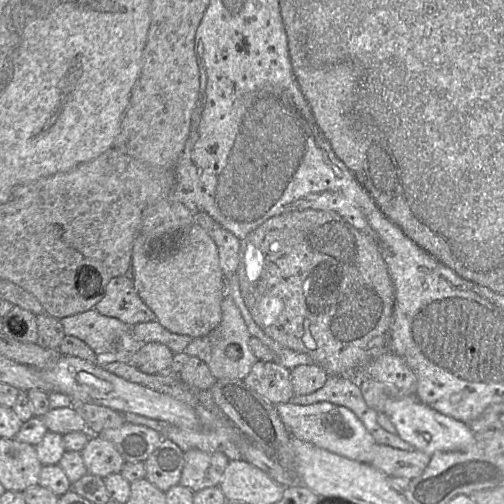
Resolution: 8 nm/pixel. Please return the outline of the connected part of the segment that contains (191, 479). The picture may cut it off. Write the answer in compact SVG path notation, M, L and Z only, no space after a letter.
M192 449L184 453L184 468L180 485L194 493L209 487L219 487L230 460L222 452L208 453Z

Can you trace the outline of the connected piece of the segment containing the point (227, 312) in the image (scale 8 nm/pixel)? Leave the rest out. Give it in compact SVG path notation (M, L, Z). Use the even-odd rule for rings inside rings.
M230 296L222 301L222 319L219 325L203 337L193 339L184 353L204 361L216 380L244 380L250 373L252 366L258 361L249 347L251 336L244 319Z

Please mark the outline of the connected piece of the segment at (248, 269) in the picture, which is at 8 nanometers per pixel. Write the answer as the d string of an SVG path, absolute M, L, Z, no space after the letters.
M305 209L286 212L269 218L241 240L239 265L237 267L240 292L246 307L256 324L280 345L298 353L309 355L328 376L353 379L361 369L377 357L393 353L390 342L390 327L394 307L394 287L381 251L373 239L356 229L334 211Z

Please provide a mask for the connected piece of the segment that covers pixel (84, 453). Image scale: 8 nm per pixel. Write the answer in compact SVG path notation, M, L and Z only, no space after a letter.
M92 435L80 453L87 473L101 478L120 473L125 463L114 445L98 435Z

